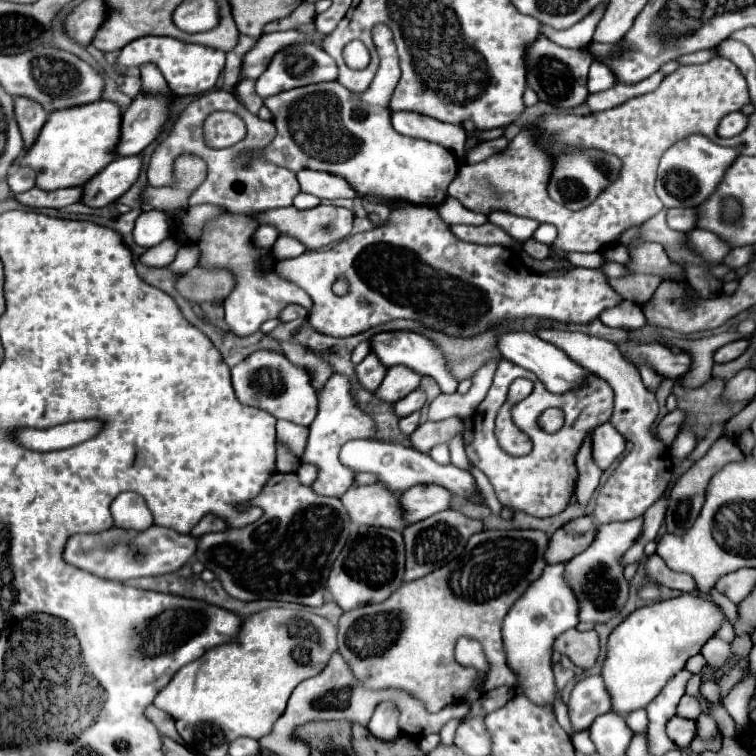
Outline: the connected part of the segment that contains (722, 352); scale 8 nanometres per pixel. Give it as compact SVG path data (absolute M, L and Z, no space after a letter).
M739 339L739 341L733 341L733 343L727 343L723 347L719 347L713 355L713 361L715 363L727 363L727 361L733 361L737 359L745 349L747 349L749 341L747 339Z

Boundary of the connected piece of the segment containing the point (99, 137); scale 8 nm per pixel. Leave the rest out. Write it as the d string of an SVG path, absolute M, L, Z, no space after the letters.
M93 101L91 105L75 105L75 109L59 109L49 113L37 141L19 157L19 165L35 169L39 189L61 189L61 187L81 187L95 173L107 167L115 155L111 153L119 141L121 111L111 101Z

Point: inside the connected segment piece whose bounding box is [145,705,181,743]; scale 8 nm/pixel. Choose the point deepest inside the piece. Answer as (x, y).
(163, 722)

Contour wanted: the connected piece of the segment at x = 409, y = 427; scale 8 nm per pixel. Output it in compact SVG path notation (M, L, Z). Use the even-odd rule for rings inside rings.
M411 413L409 417L403 417L399 421L399 429L403 435L411 435L417 429L417 425L419 425L419 413Z

